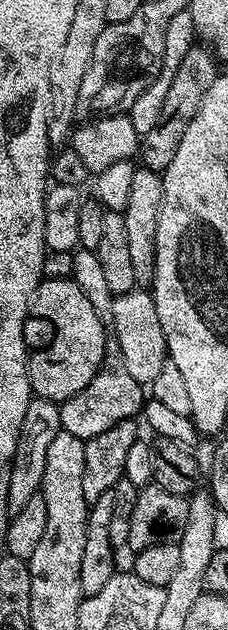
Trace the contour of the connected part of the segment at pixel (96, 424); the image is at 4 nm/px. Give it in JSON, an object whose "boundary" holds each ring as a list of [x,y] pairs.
{"boundary":[[[112,329],[105,332],[105,359],[101,362],[101,368],[91,377],[91,385],[87,389],[79,389],[75,397],[65,400],[60,404],[61,409],[61,429],[67,433],[75,433],[75,437],[86,440],[91,437],[99,437],[111,425],[119,425],[119,421],[133,419],[142,410],[147,398],[143,393],[142,384],[127,373],[123,365],[123,353],[119,349],[119,341],[115,337]]]}

